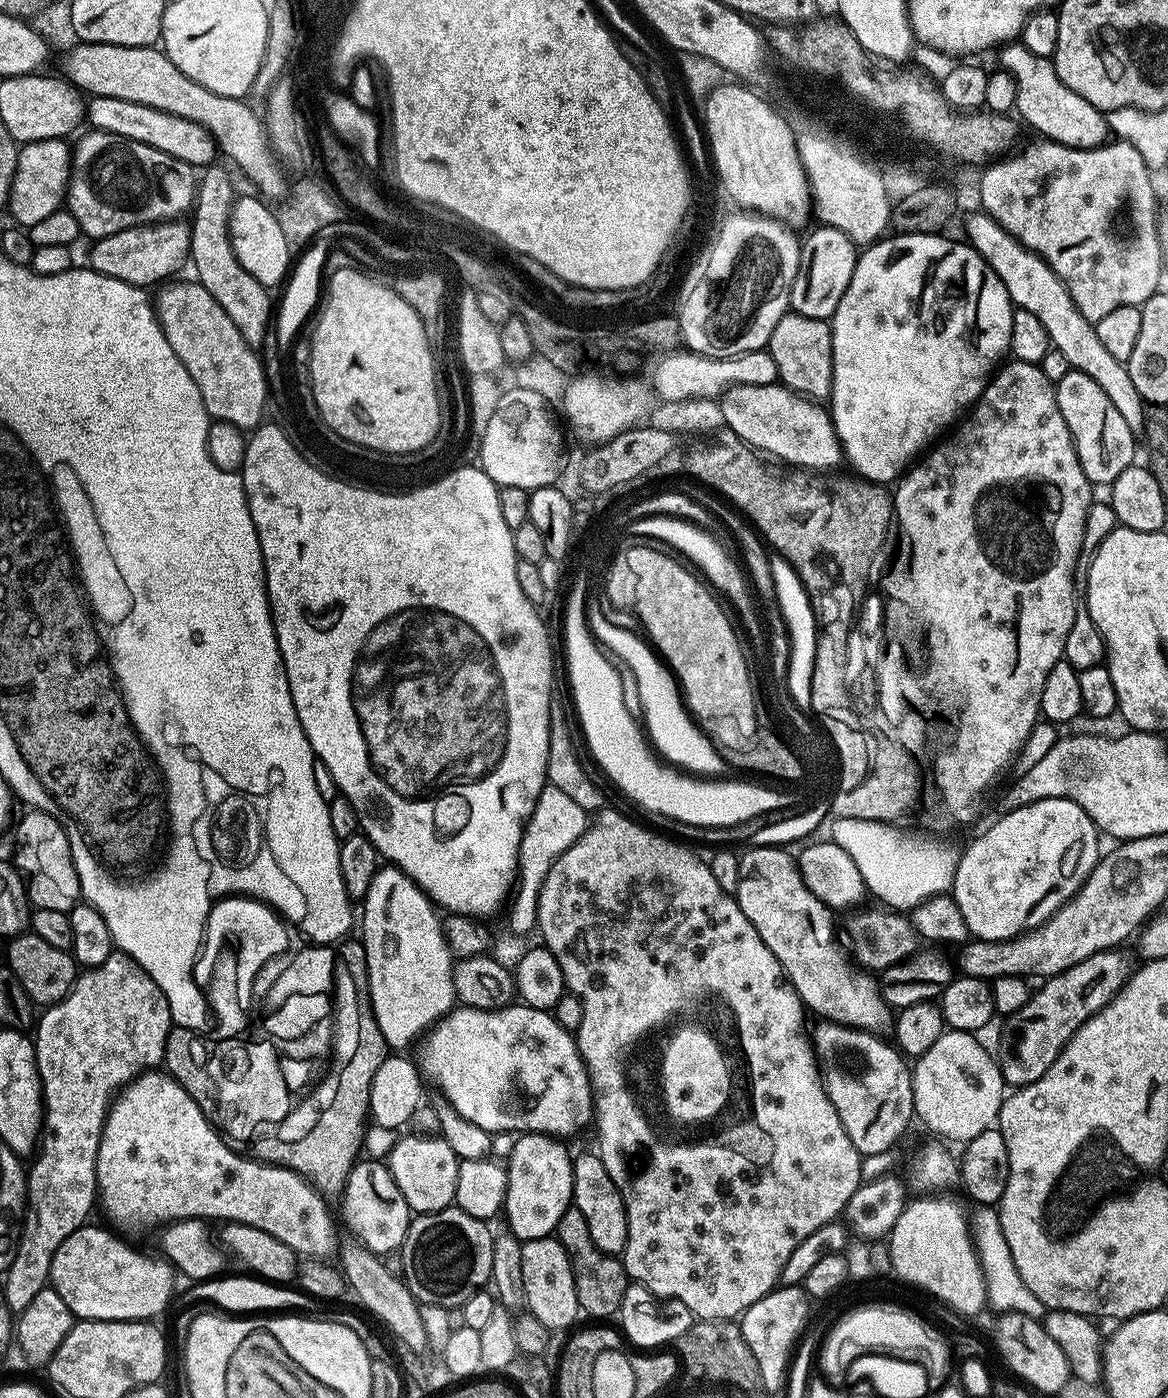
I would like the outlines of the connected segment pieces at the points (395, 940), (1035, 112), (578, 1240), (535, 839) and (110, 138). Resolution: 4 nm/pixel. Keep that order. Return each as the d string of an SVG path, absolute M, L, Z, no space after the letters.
M381 866L377 868L374 878L370 882L368 892L362 897L364 904L364 936L362 943L366 950L366 966L368 967L368 994L367 1003L370 1005L370 1011L378 1024L378 1030L382 1032L382 1038L388 1043L389 1049L404 1050L408 1043L415 1036L420 1036L424 1031L431 1029L441 1018L448 1016L452 1012L454 1005L457 1003L456 998L456 977L454 975L454 960L452 962L452 948L448 945L448 940L444 937L444 928L440 925L440 916L437 905L430 899L428 892L397 866Z
M1020 42L1009 43L1007 46L1001 47L999 51L1001 51L1000 60L1004 63L1001 64L1003 71L1007 72L1012 81L1016 83L1015 111L1020 112L1019 119L1024 124L1026 122L1030 127L1037 128L1040 134L1049 140L1055 140L1058 144L1067 144L1072 148L1093 148L1104 138L1102 136L1105 133L1109 133L1105 113L1090 102L1086 102L1086 98L1082 98L1082 94L1074 94L1074 90L1070 90L1064 85L1062 78L1058 78L1055 63L1049 57L1040 57L1038 54L1032 53Z
M570 1207L562 1214L555 1231L555 1239L566 1250L574 1270L574 1286L578 1294L581 1313L588 1316L615 1317L620 1310L620 1303L629 1286L628 1272L624 1268L623 1259L598 1250L590 1238L589 1227L582 1218L582 1210Z
M548 784L538 794L535 804L523 825L516 845L514 859L515 871L519 874L520 885L516 888L516 897L508 908L508 928L516 936L524 936L537 927L536 911L538 910L538 894L542 890L542 882L546 882L546 874L550 874L550 866L571 846L583 832L590 828L589 813L584 812L578 802L573 802L558 786Z
M88 130L74 144L66 207L78 218L81 233L97 241L103 236L118 234L124 228L172 222L168 220L193 207L197 185L198 176L192 165L170 158L170 154L162 154L162 150L154 150L142 142Z

